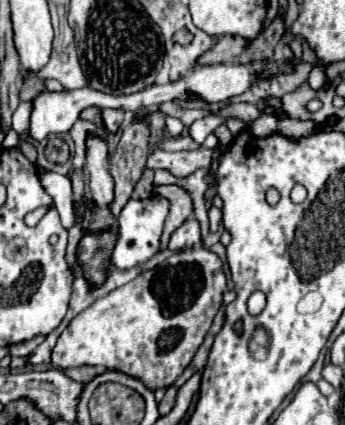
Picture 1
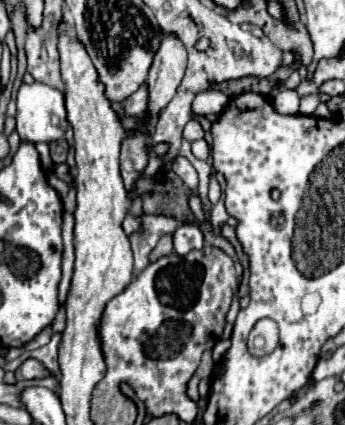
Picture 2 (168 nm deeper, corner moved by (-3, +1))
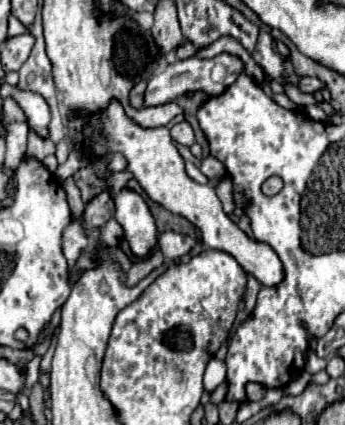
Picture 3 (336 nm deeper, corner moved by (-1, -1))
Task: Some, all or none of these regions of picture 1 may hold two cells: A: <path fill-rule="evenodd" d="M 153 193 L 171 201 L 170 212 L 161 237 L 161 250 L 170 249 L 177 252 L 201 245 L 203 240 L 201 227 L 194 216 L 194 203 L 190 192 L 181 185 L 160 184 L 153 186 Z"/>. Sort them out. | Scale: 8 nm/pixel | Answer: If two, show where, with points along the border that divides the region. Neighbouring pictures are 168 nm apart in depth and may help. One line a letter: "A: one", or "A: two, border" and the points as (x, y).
A: two, border (193, 215), (188, 217), (171, 233), (166, 243), (167, 248)

